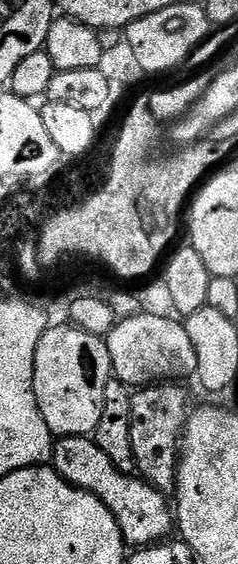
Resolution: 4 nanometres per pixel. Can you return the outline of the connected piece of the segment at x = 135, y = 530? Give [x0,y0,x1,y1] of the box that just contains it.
[53,435,177,548]

